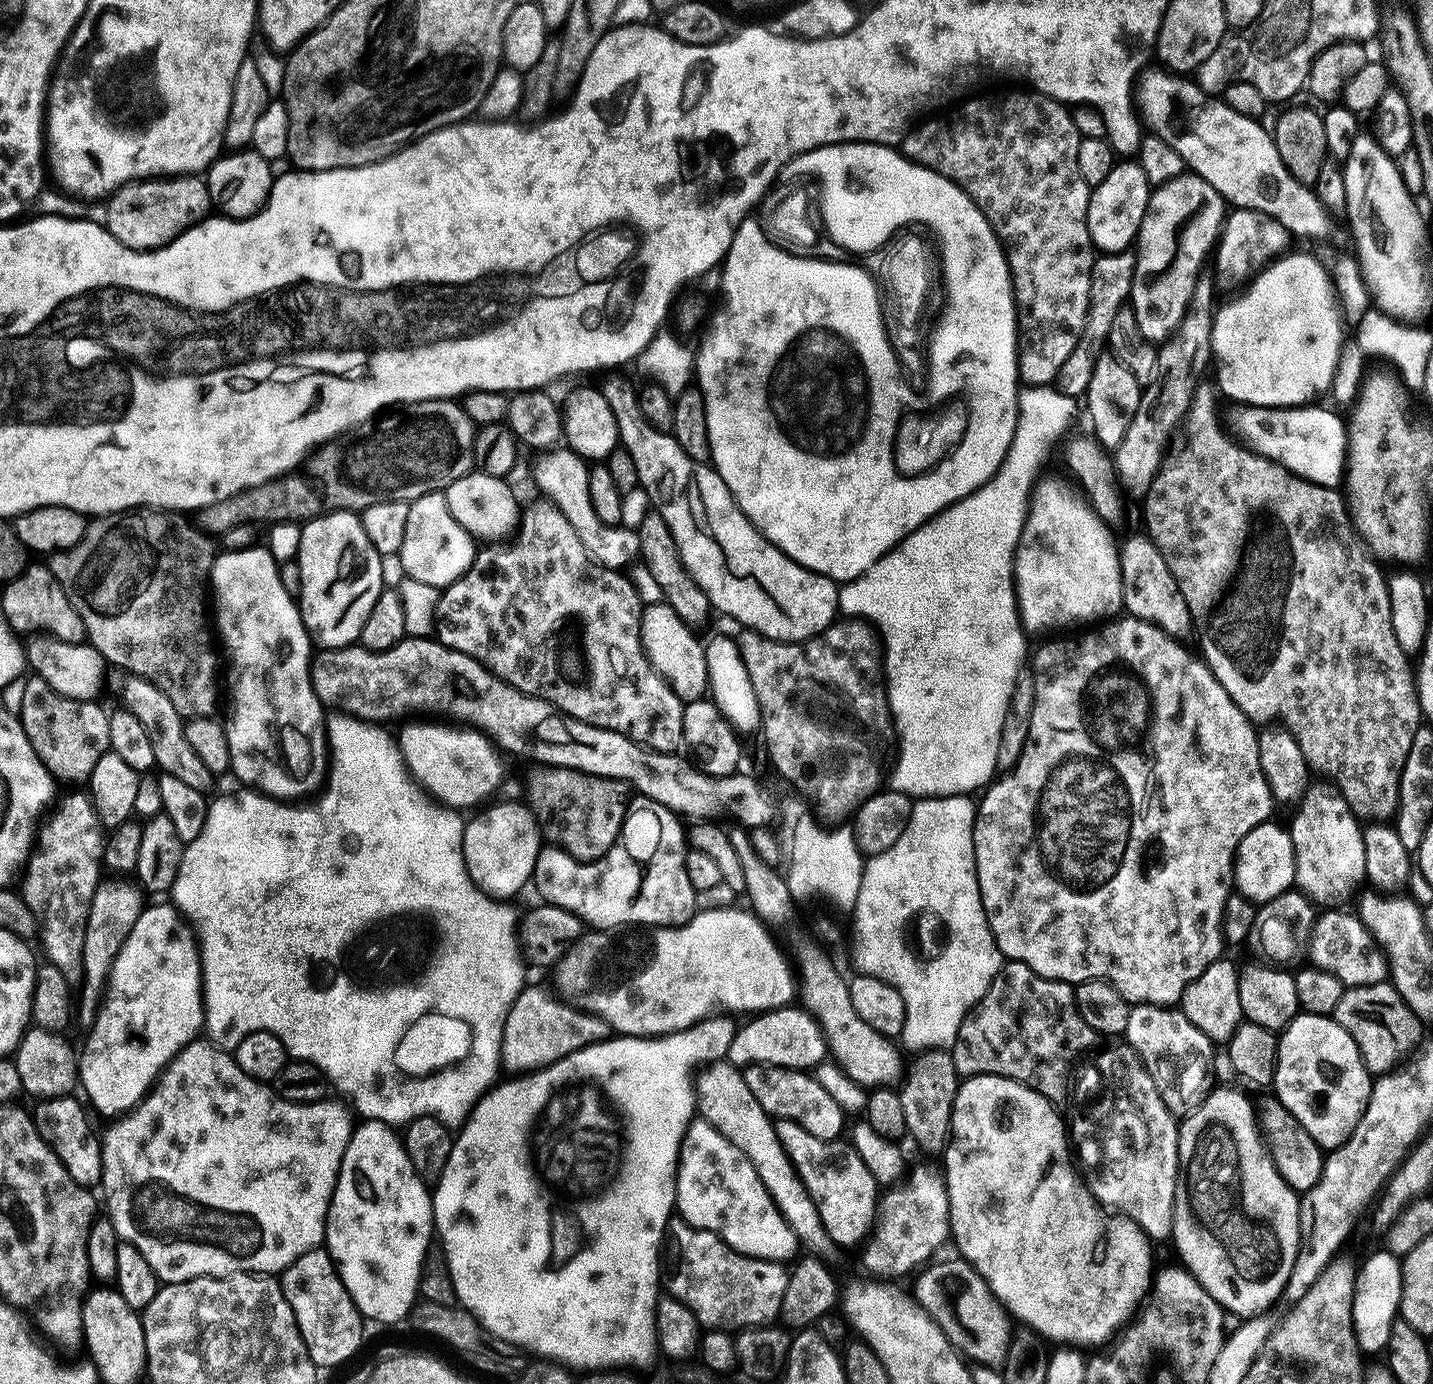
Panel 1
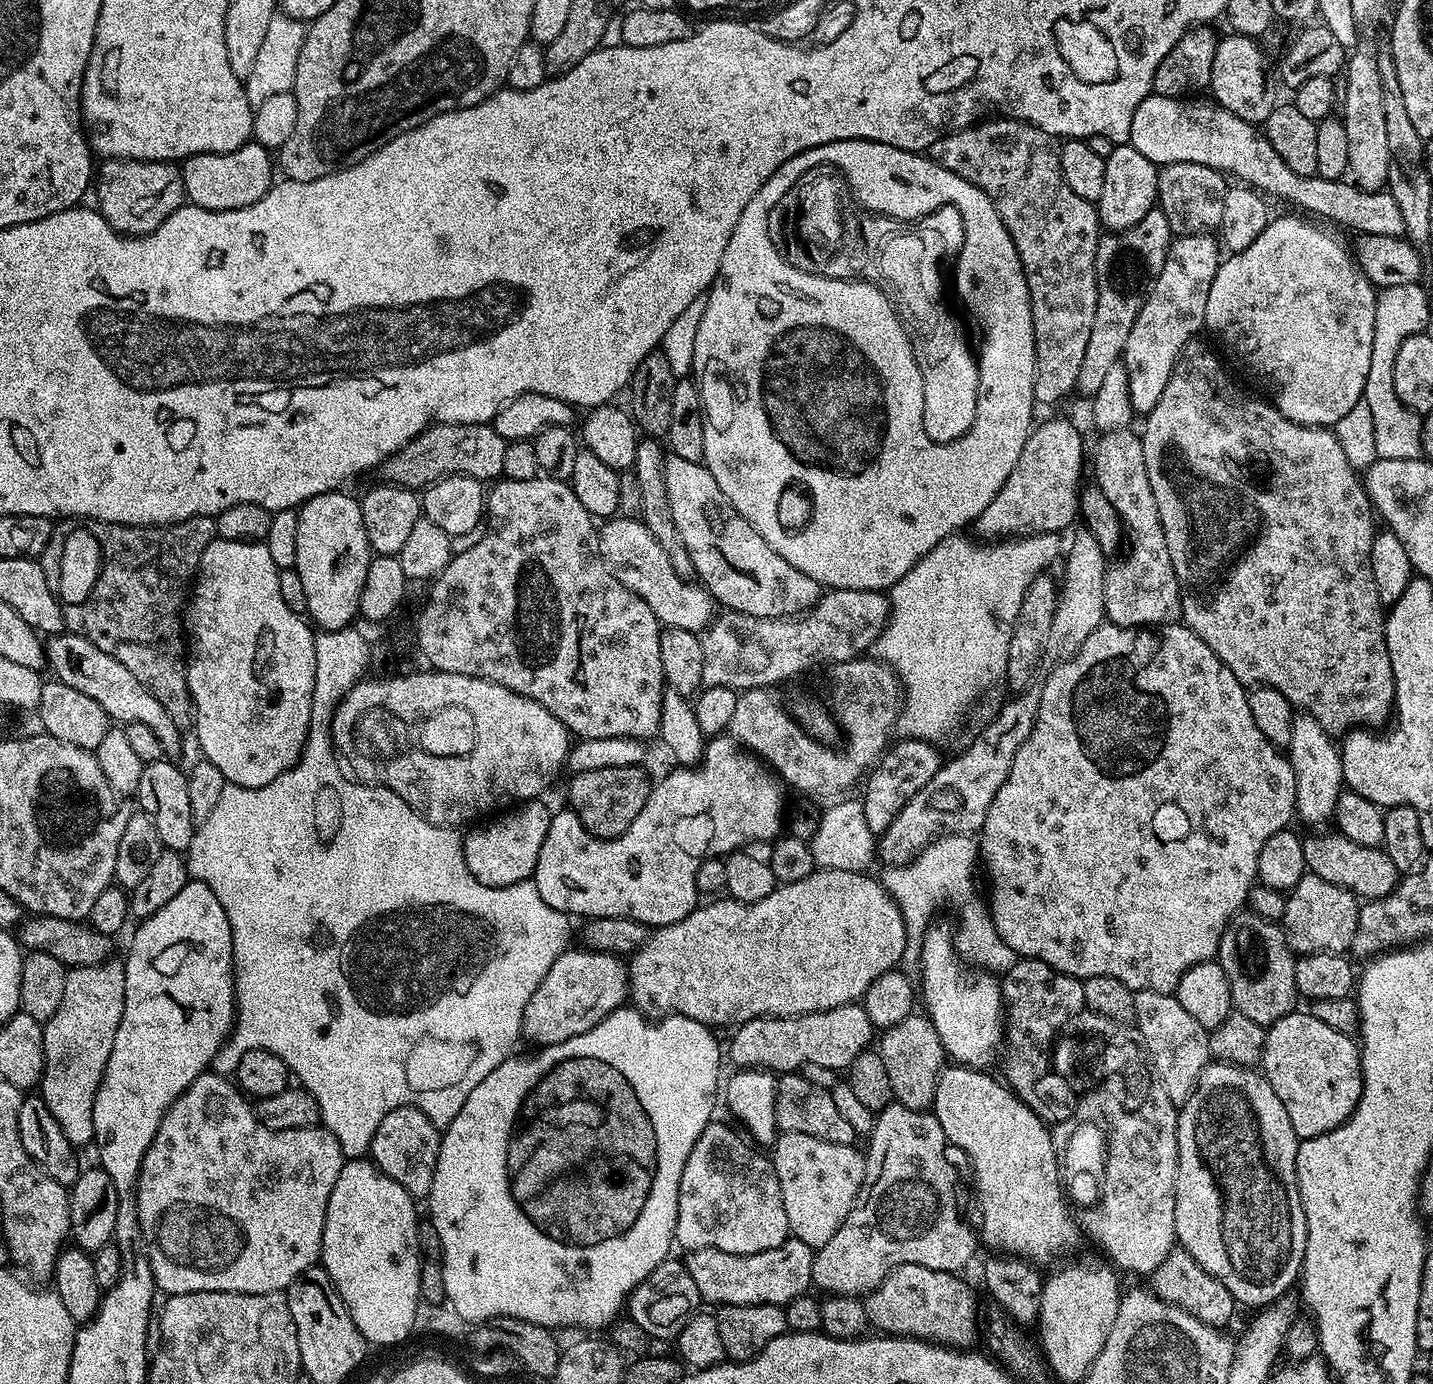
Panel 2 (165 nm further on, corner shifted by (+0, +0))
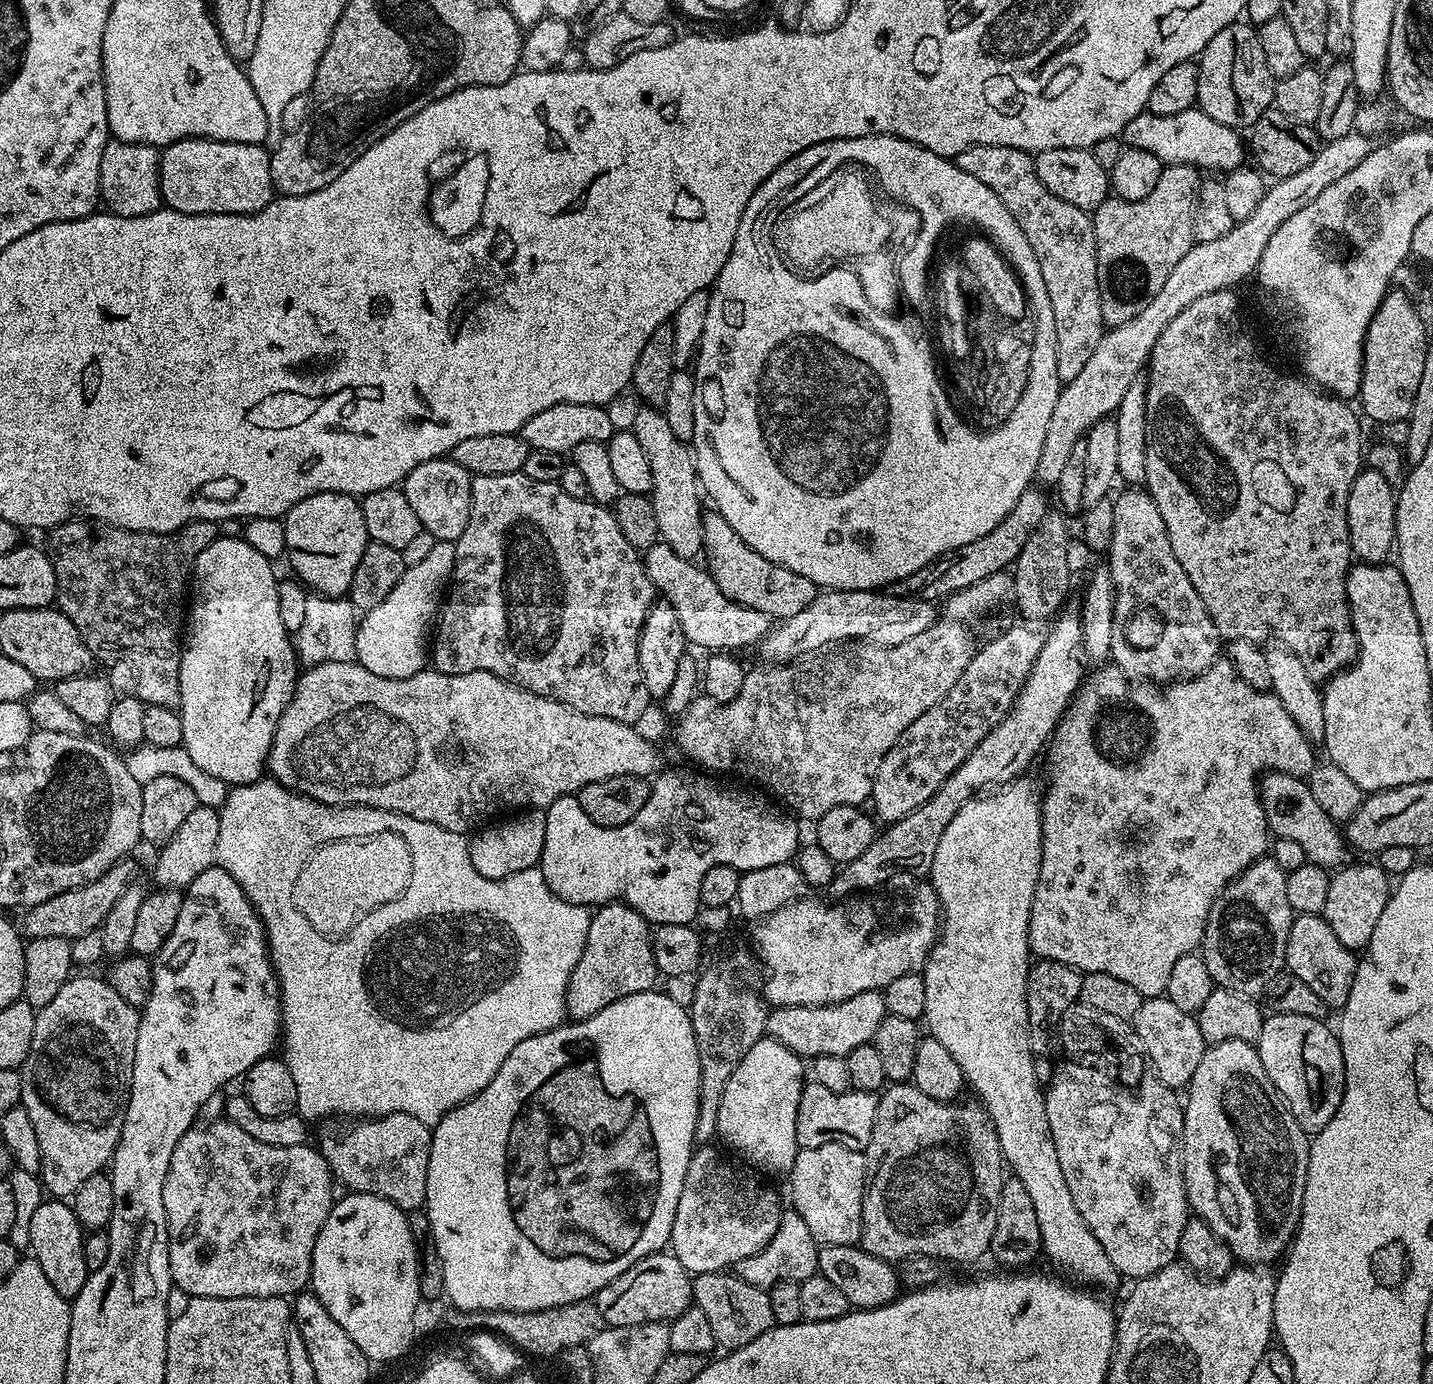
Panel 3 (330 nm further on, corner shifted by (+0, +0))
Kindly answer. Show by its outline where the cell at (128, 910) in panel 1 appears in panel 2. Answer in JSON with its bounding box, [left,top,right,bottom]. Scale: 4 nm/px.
[38,958,125,1146]

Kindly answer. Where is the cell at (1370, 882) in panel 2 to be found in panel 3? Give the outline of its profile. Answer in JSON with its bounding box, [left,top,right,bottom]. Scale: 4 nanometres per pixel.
[1258,772,1350,870]

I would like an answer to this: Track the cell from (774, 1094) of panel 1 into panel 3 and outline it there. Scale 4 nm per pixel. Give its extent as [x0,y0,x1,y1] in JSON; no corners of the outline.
[796,1082,878,1152]

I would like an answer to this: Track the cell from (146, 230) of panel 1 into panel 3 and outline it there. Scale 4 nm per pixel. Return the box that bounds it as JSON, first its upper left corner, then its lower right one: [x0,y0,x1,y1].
[100,138,161,216]

